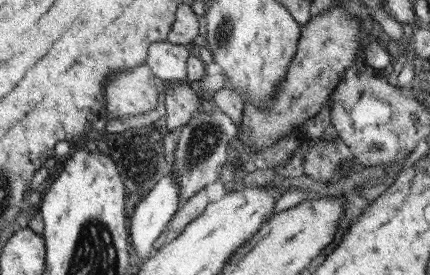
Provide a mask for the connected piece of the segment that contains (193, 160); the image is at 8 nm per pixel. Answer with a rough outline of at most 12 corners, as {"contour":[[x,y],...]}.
{"contour":[[196,111],[178,131],[180,198],[220,181],[238,127]]}

